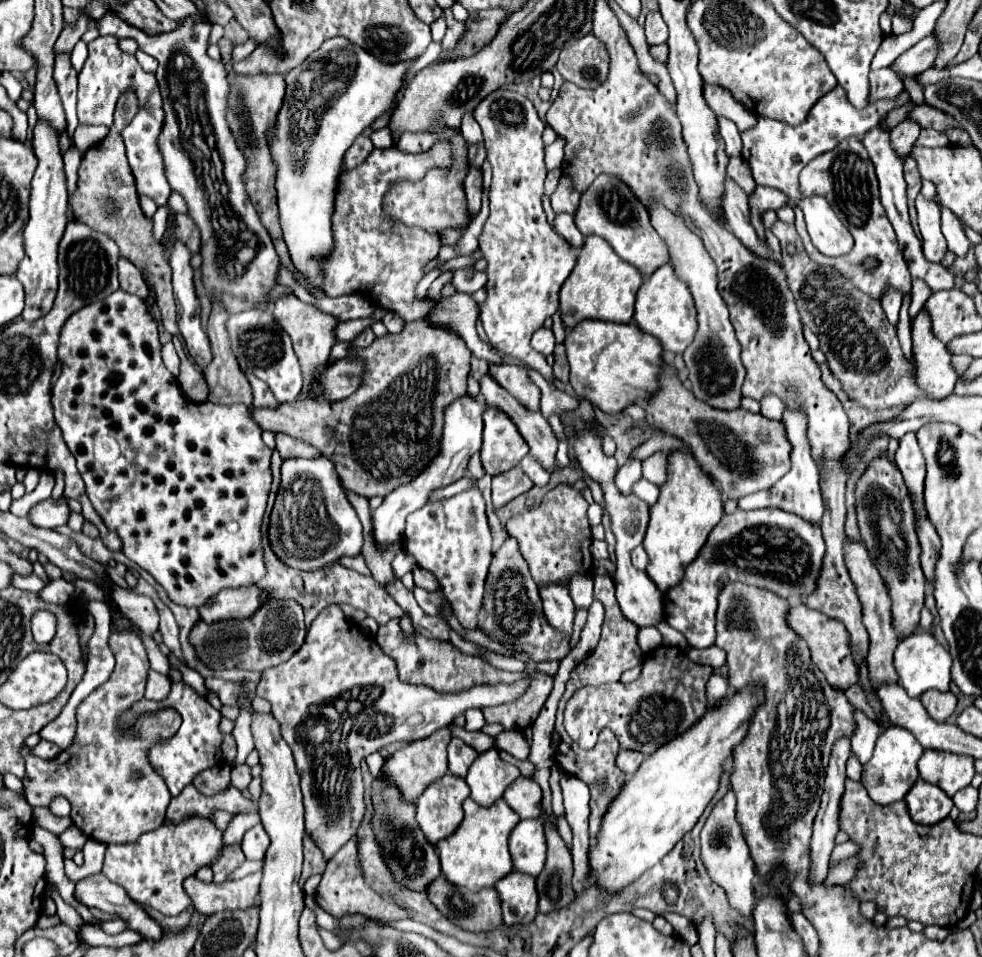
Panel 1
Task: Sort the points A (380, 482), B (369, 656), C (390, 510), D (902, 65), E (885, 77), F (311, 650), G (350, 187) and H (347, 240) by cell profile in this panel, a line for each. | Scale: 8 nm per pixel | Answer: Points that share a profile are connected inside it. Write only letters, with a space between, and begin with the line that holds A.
A
B F
C
D
E
G H

